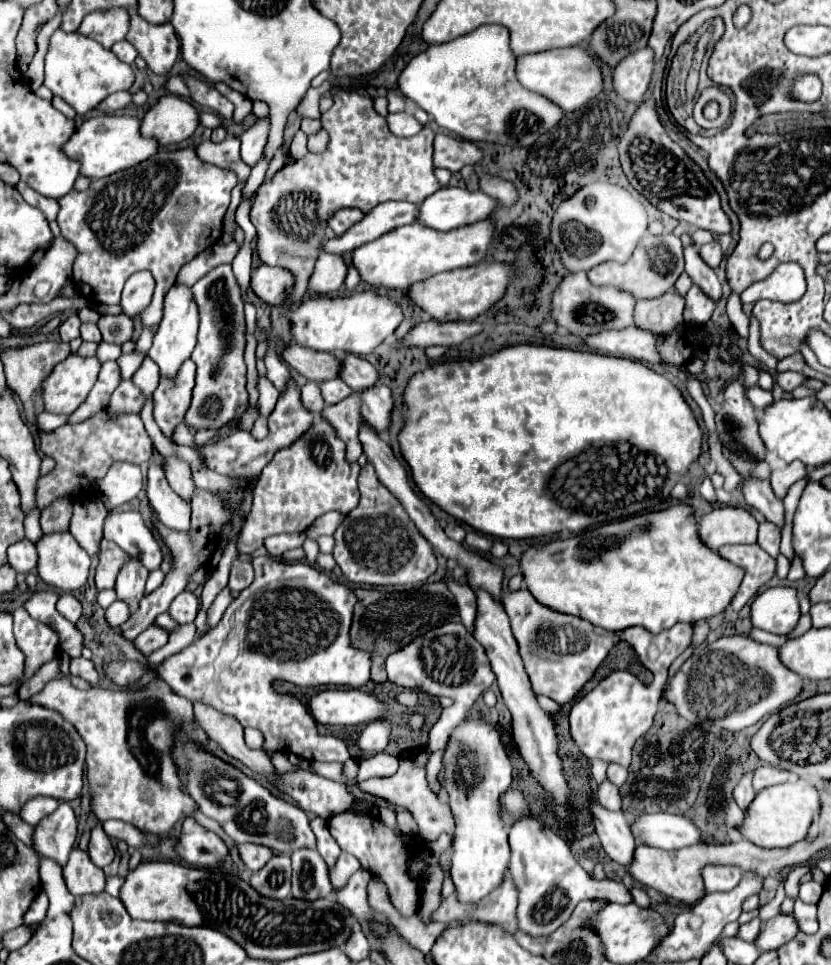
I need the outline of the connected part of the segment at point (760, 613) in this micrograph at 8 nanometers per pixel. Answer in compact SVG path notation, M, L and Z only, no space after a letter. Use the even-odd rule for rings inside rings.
M769 588L761 592L751 604L753 628L771 634L789 634L799 620L799 600L795 588Z

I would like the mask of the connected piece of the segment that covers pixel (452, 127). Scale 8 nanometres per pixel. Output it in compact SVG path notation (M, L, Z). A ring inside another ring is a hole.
M479 26L469 34L463 34L455 40L433 44L425 52L419 52L409 60L405 70L397 80L399 92L413 100L419 108L433 116L437 126L453 132L459 138L473 142L497 142L505 146L529 146L539 138L539 134L551 130L557 120L563 116L561 108L543 100L535 92L527 92L515 78L515 60L517 56L509 48L509 32L503 26Z

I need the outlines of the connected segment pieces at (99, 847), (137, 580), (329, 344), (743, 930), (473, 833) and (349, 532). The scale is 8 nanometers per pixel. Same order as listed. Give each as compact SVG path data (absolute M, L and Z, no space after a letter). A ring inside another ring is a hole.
M97 824L91 832L91 842L89 842L89 858L95 866L99 868L105 868L107 864L113 862L113 856L115 856L115 846L111 842L111 838L103 832L101 824Z
M131 558L123 566L123 570L119 572L119 576L117 576L117 582L115 582L117 600L123 600L129 606L129 616L135 614L137 608L139 608L139 600L143 598L147 574L149 572L135 558Z
M355 292L347 298L311 298L291 308L295 342L317 352L351 352L357 356L371 354L401 324L401 308L377 292Z
M755 918L743 926L739 926L739 932L737 932L737 938L741 940L747 940L747 942L755 942L755 938L759 936L759 926L761 926L761 920Z
M465 718L453 732L445 746L443 754L443 774L441 784L449 796L449 806L455 820L455 836L453 836L453 868L451 878L455 888L459 890L459 900L479 902L491 888L497 888L499 880L503 880L503 872L509 866L509 844L507 844L507 828L501 820L501 804L499 798L511 786L511 760L505 754L505 746L501 740L501 730L485 722L481 718Z
M365 464L359 474L361 500L335 530L333 556L341 572L355 584L421 584L437 570L433 548L415 528L401 502L379 482L373 464Z

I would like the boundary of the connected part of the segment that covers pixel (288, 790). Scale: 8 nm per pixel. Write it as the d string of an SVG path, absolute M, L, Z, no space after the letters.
M291 772L281 774L277 784L281 792L297 802L305 812L313 812L321 818L331 818L333 814L345 812L353 806L353 796L345 784L321 778L313 772Z

